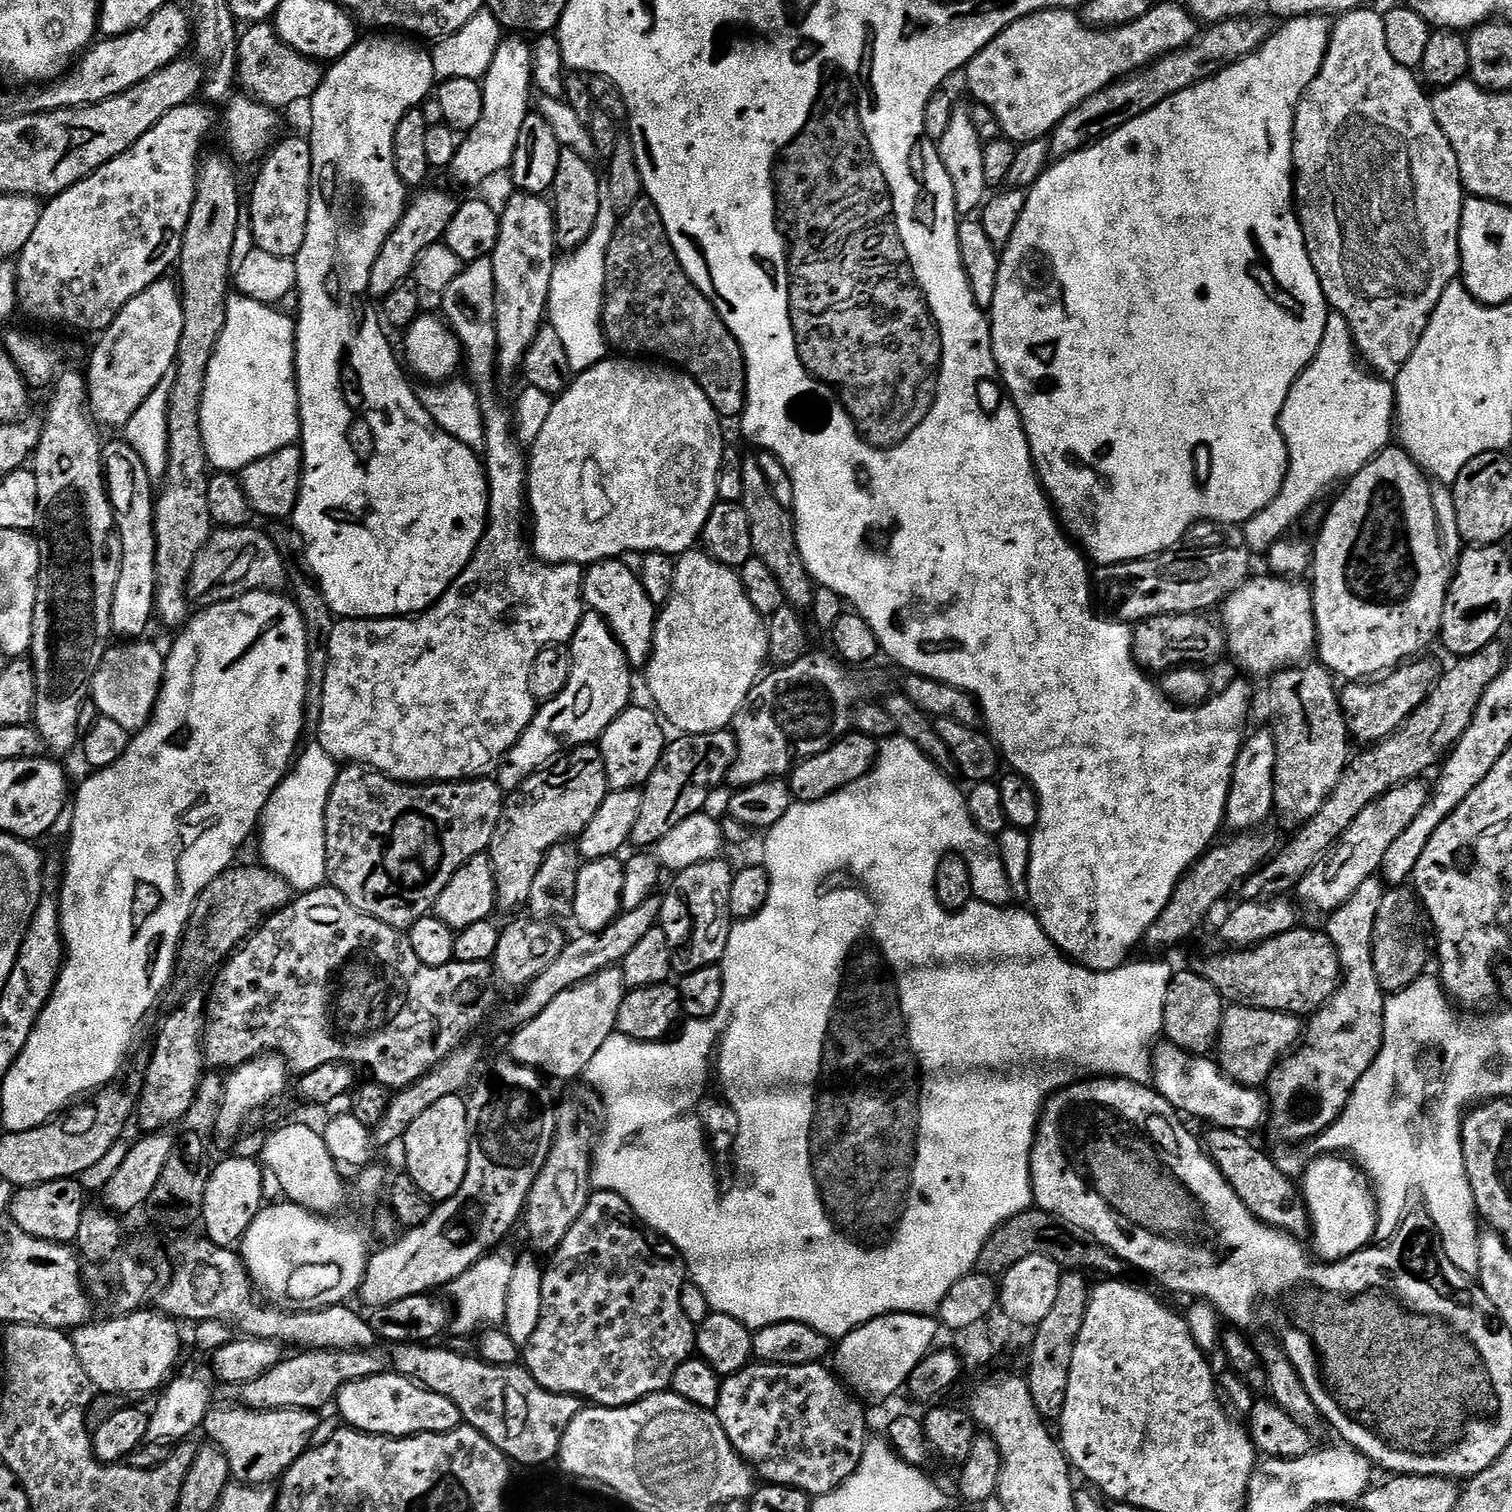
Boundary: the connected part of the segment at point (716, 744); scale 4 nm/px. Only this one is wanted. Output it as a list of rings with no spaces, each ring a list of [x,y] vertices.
[[[731,731],[711,732],[697,736],[680,734],[675,738],[677,740],[673,744],[671,741],[665,747],[654,774],[650,774],[650,778],[642,786],[642,810],[638,810],[638,818],[634,822],[631,839],[631,843],[637,844],[640,847],[637,849],[640,850],[651,849],[659,840],[666,838],[666,834],[670,834],[670,830],[674,830],[674,826],[678,826],[678,822],[690,818],[696,812],[705,811],[706,805],[704,803],[707,802],[708,795],[720,783],[723,785],[727,781],[732,763],[736,761],[736,737]]]

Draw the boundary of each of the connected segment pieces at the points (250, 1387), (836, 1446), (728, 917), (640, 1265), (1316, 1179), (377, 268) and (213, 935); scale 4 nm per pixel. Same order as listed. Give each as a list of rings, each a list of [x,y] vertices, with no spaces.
[[[300,1350],[296,1356],[285,1355],[274,1366],[274,1370],[266,1370],[262,1378],[254,1378],[254,1382],[245,1384],[220,1384],[215,1389],[217,1401],[228,1406],[243,1406],[255,1412],[269,1412],[283,1408],[310,1408],[321,1410],[333,1403],[336,1396],[350,1382],[358,1382],[362,1378],[381,1376],[386,1370],[386,1360],[379,1356],[379,1351],[365,1350]]]
[[[759,1362],[749,1363],[738,1374],[723,1377],[720,1386],[718,1406],[714,1409],[718,1422],[722,1422],[722,1430],[726,1430],[726,1438],[730,1438],[732,1449],[758,1473],[761,1481],[769,1484],[785,1484],[787,1488],[797,1488],[808,1493],[809,1497],[825,1496],[832,1492],[840,1484],[844,1484],[854,1474],[858,1462],[864,1453],[864,1446],[870,1439],[868,1433],[868,1420],[864,1417],[864,1408],[859,1404],[857,1397],[837,1377],[831,1367],[824,1368],[819,1364],[762,1364]]]
[[[724,858],[707,860],[698,866],[675,873],[668,893],[660,902],[660,923],[666,942],[672,951],[672,971],[676,974],[702,970],[711,964],[719,965],[724,959],[728,932],[734,917],[730,910],[730,886],[734,868]]]
[[[593,1191],[586,1202],[586,1210],[578,1214],[578,1222],[570,1226],[570,1234],[562,1238],[562,1242],[556,1251],[551,1253],[549,1260],[552,1261],[546,1264],[542,1278],[542,1318],[538,1318],[538,1330],[534,1330],[530,1342],[522,1348],[524,1352],[522,1364],[528,1373],[546,1390],[561,1392],[563,1396],[578,1396],[581,1401],[591,1402],[602,1408],[621,1408],[627,1404],[637,1404],[639,1400],[653,1396],[655,1392],[671,1389],[674,1370],[678,1370],[678,1366],[682,1366],[682,1362],[686,1362],[693,1355],[697,1329],[697,1325],[692,1324],[690,1318],[686,1318],[686,1313],[682,1311],[680,1299],[682,1286],[686,1282],[686,1269],[677,1248],[654,1229],[642,1223],[633,1214],[626,1198],[613,1192]]]
[[[1336,1154],[1321,1157],[1305,1170],[1302,1195],[1310,1217],[1310,1236],[1316,1239],[1315,1255],[1321,1261],[1335,1262],[1373,1243],[1378,1201],[1369,1177],[1351,1159]]]
[[[420,192],[411,197],[408,207],[404,210],[404,217],[396,223],[396,229],[386,238],[370,270],[369,297],[382,298],[411,277],[421,250],[443,241],[446,226],[450,218],[454,218],[457,207],[458,200],[448,192]]]
[[[229,868],[221,876],[214,878],[214,882],[210,882],[210,886],[206,886],[204,893],[196,899],[196,908],[180,946],[179,975],[200,976],[212,967],[215,969],[226,954],[235,952],[268,917],[282,911],[293,899],[293,888],[269,868]]]

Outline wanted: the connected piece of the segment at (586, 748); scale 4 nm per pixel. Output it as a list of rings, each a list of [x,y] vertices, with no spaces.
[[[584,744],[581,748],[565,752],[548,767],[526,778],[524,785],[505,799],[504,809],[490,845],[496,903],[501,909],[505,908],[506,911],[512,912],[515,908],[523,909],[527,905],[534,878],[538,875],[538,866],[542,866],[545,854],[556,844],[579,838],[582,830],[586,830],[586,826],[590,823],[590,818],[594,818],[598,806],[602,806],[602,802],[608,797],[609,791],[599,747],[596,744]]]

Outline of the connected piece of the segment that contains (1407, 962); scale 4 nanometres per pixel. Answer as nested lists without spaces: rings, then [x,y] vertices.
[[[1411,887],[1388,888],[1382,898],[1382,906],[1374,922],[1372,935],[1372,957],[1374,974],[1380,988],[1386,994],[1395,994],[1406,990],[1414,981],[1425,975],[1428,964],[1428,944],[1424,941],[1424,932],[1420,929],[1422,905]]]

